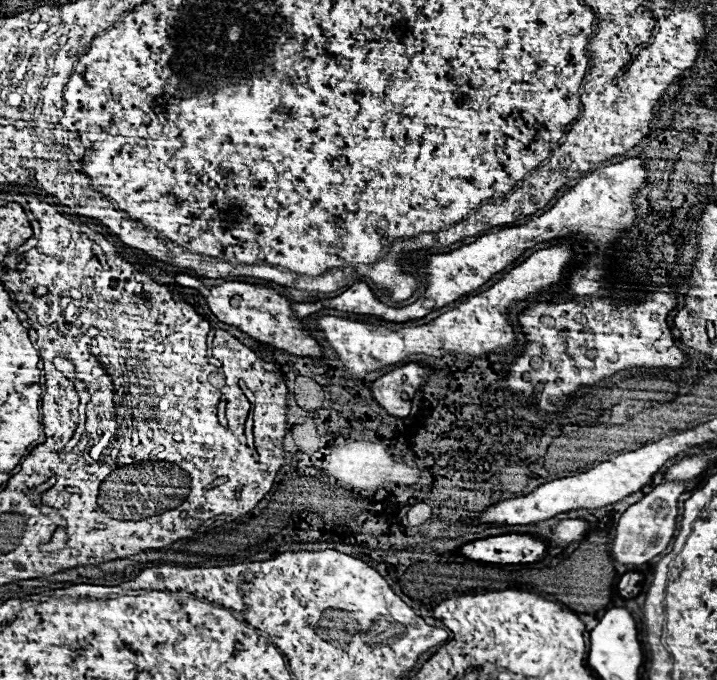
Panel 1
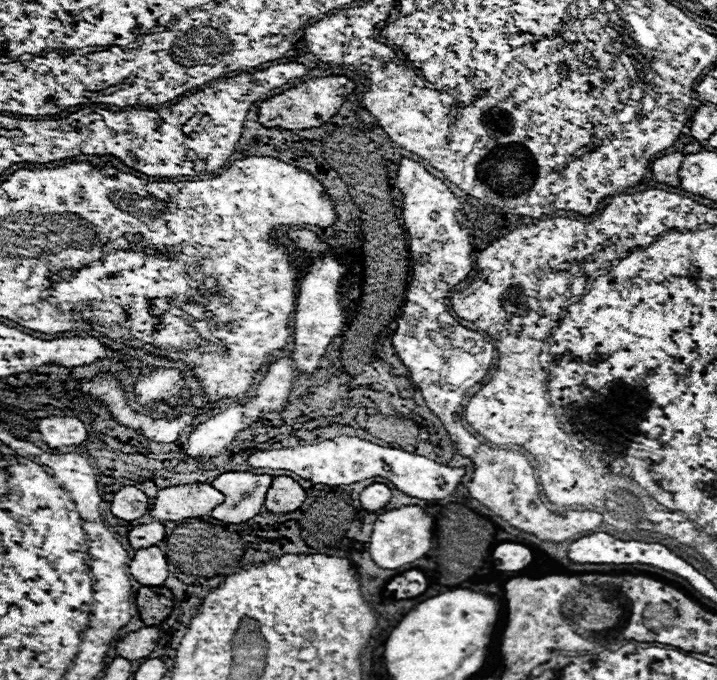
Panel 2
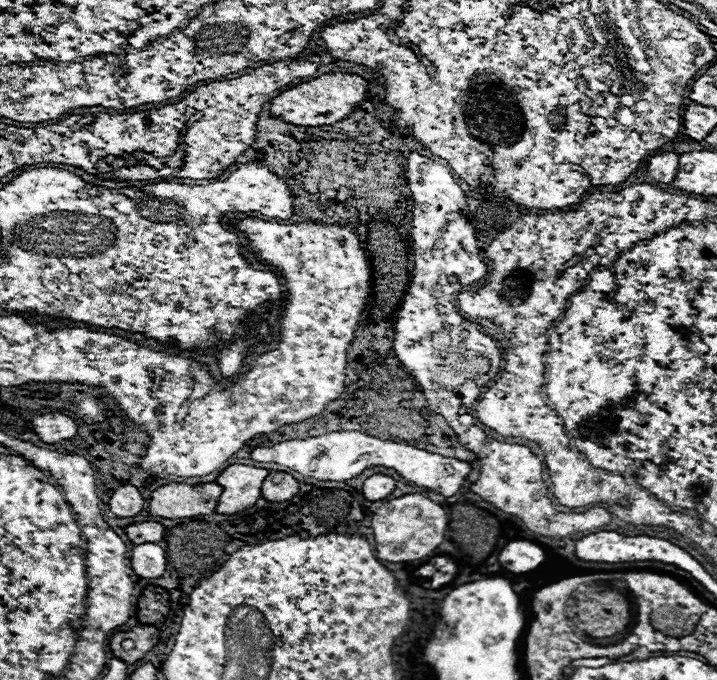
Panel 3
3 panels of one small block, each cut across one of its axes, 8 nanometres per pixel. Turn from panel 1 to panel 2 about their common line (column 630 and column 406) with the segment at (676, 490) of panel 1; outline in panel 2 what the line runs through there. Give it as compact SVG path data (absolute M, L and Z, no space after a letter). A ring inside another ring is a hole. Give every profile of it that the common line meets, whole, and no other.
M400 506L392 508L376 518L372 524L372 540L370 540L370 556L376 562L376 566L386 568L386 570L396 570L402 568L424 554L430 552L432 542L434 542L434 514L426 514L422 506Z

